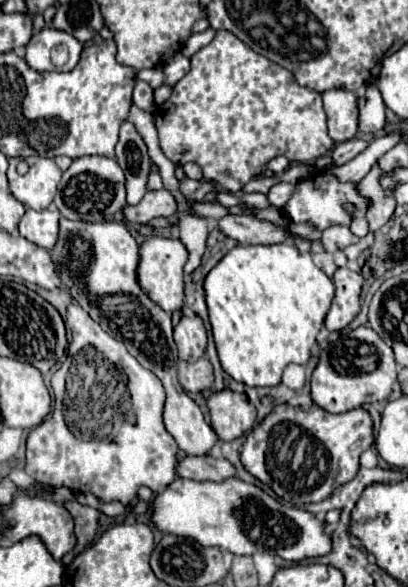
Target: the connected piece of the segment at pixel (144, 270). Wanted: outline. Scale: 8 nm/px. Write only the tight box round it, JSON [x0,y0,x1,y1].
[138,236,188,312]

